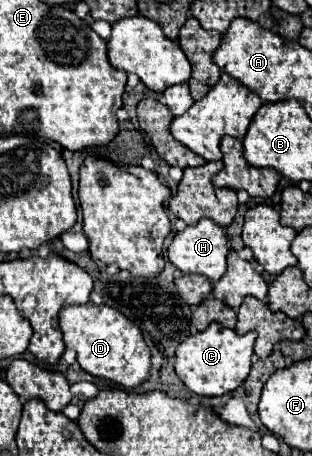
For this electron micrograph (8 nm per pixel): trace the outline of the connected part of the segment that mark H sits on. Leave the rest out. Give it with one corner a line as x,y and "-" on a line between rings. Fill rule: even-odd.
204,217
196,225
186,227
184,231
176,233
176,237
174,237
174,241
172,241
170,249
168,249
168,259
182,273
198,273
198,275
208,277
212,283
216,283
226,273
226,257
228,257
228,253
230,253
230,245
228,245
226,231
220,225
216,225
214,221

